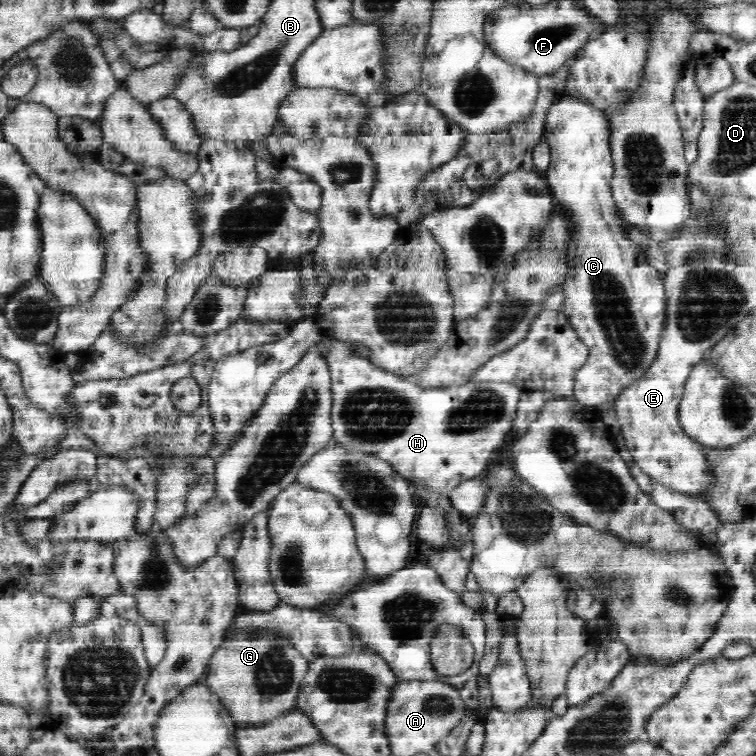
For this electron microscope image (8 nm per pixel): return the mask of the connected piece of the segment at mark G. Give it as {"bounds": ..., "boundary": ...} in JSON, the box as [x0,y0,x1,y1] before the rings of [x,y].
{"bounds":[206,634,308,728],"boundary":[[[268,634],[234,635],[217,648],[206,671],[206,684],[220,696],[240,728],[260,728],[294,709],[308,661],[290,643]]]}

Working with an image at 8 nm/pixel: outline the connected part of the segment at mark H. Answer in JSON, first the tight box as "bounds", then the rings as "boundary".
{"bounds":[327,342,524,491],"boundary":[[[334,342],[336,350],[327,362],[331,376],[332,428],[334,442],[346,450],[358,450],[366,456],[376,456],[394,466],[404,478],[430,480],[433,488],[451,491],[463,480],[481,474],[492,450],[512,430],[516,406],[524,394],[523,386],[496,380],[471,380],[464,386],[448,388],[418,388],[412,380],[406,380],[394,372],[377,367],[366,359],[343,352],[341,342]]]}

